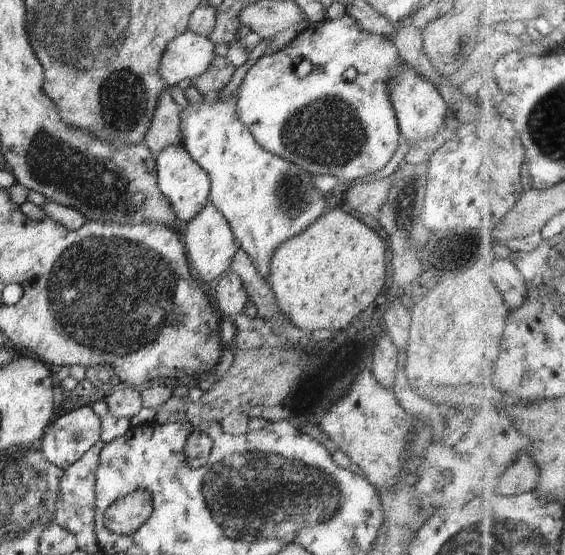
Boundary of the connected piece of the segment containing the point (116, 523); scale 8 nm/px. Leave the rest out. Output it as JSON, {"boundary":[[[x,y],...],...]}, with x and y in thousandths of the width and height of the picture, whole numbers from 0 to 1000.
{"boundary":[[[239,883],[191,912],[181,939],[191,955],[225,966],[258,942],[269,915],[267,892],[258,883]]]}

